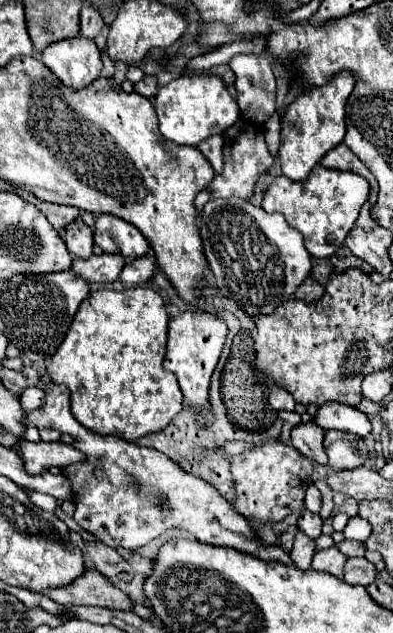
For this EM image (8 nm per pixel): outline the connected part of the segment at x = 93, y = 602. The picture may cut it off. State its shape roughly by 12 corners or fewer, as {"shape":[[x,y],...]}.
{"shape":[[95,569],[45,593],[61,605],[133,611],[133,601]]}

